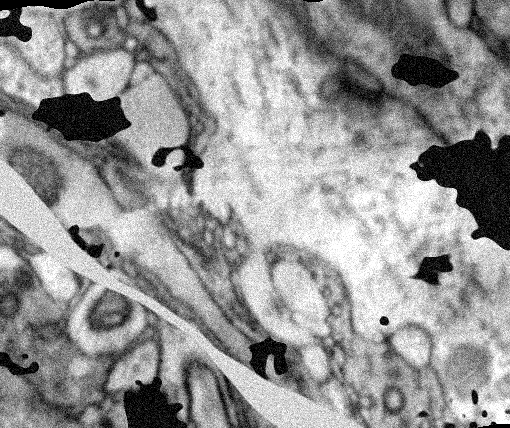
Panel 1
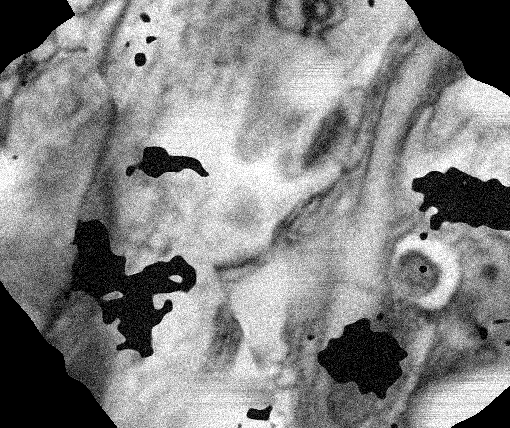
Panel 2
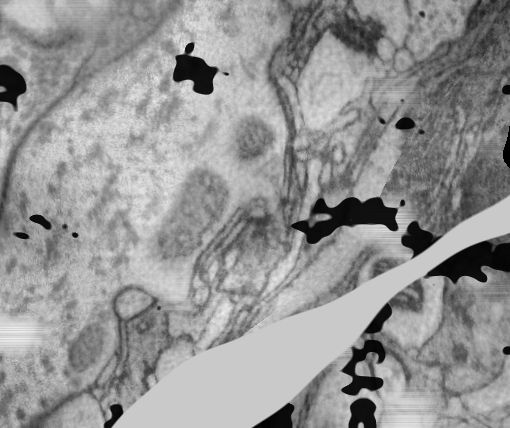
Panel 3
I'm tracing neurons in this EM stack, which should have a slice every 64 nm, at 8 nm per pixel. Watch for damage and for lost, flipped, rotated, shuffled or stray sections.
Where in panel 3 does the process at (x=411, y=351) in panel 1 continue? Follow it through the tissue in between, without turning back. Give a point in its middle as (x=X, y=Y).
(x=130, y=304)

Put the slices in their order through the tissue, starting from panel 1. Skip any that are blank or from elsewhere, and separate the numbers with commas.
1, 2, 3

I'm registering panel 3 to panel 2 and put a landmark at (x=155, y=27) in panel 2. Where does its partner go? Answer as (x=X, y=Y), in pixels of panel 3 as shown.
(x=44, y=178)

